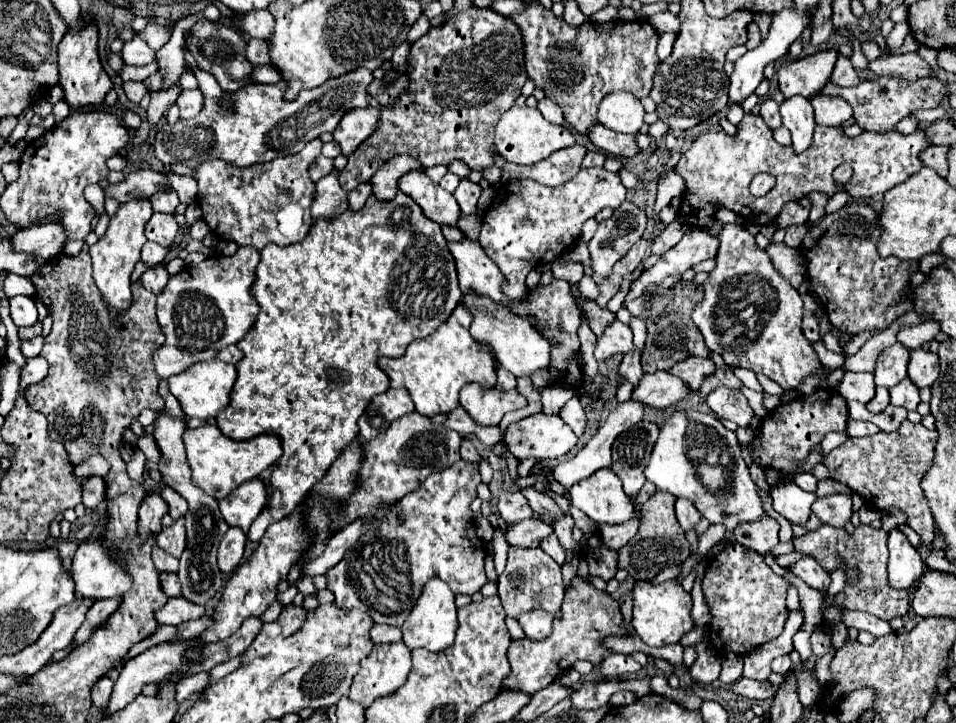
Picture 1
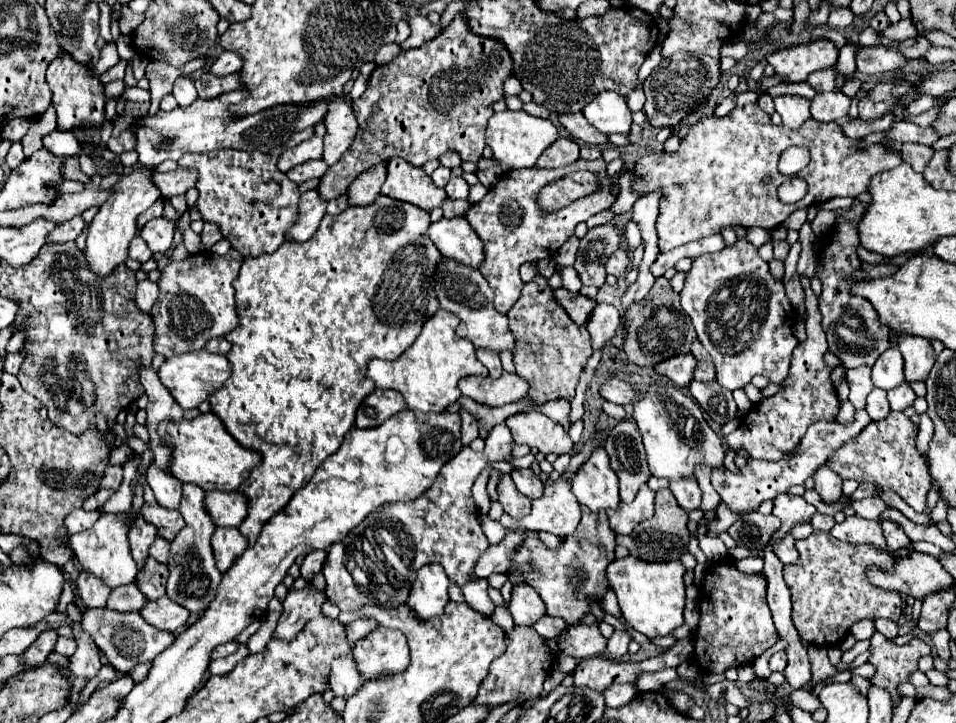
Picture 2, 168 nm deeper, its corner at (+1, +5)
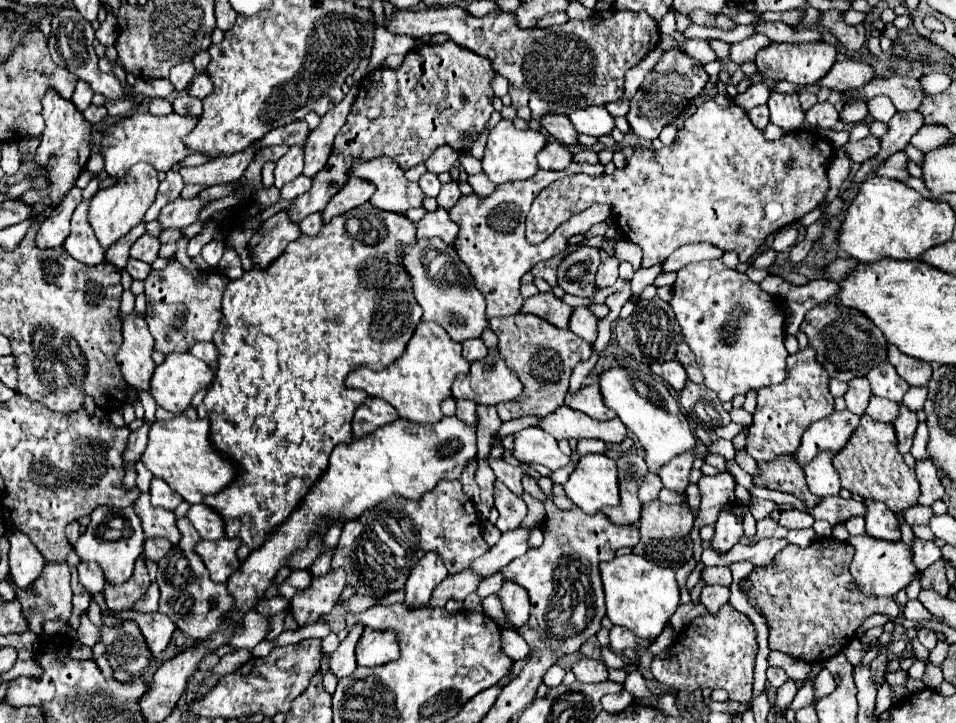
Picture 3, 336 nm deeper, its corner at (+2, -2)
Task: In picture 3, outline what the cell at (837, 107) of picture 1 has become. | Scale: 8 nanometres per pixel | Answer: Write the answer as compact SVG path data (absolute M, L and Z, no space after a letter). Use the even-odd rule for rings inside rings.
M817 102L813 108L807 110L807 118L805 118L811 128L815 130L827 130L827 128L835 128L839 122L839 112L835 110L833 104L829 102Z

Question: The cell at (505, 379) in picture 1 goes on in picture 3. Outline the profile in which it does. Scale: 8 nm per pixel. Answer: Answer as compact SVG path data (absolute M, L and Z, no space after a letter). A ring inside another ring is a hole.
M481 338L467 340L467 342L463 342L463 356L469 362L473 362L473 360L485 360L487 358L487 346L483 344Z

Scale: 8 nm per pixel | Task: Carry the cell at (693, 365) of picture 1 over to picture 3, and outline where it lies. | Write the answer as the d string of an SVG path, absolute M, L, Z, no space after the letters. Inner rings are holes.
M671 360L671 362L663 362L663 364L653 364L651 366L653 374L661 376L665 382L669 382L677 392L683 390L683 386L687 384L687 372L681 366L679 360Z

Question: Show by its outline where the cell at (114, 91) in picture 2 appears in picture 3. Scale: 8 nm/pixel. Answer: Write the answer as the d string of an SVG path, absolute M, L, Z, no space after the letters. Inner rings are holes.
M91 104L91 106L83 112L83 116L85 116L89 122L97 124L97 122L101 122L101 120L107 118L107 108L105 108L105 106L95 106L95 104Z

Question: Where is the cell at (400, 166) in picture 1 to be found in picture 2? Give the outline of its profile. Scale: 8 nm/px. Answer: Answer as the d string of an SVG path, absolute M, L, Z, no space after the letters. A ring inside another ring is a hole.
M374 165L372 169L360 173L350 185L348 185L348 205L370 205L378 195L380 187L386 179L386 165Z

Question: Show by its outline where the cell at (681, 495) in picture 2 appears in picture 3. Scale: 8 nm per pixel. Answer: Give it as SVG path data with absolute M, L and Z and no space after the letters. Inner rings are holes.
M697 454L677 456L677 460L671 460L669 464L665 464L665 468L661 468L661 472L659 472L663 486L669 490L675 490L679 494L685 494L685 490L689 486L689 472L692 470L695 456Z

